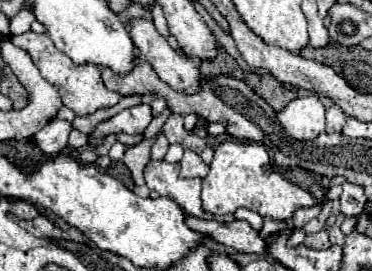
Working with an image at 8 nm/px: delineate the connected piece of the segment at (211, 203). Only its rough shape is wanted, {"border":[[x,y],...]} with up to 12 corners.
{"border":[[225,141],[203,179],[203,209],[287,221],[315,205],[271,169],[263,145]]}

